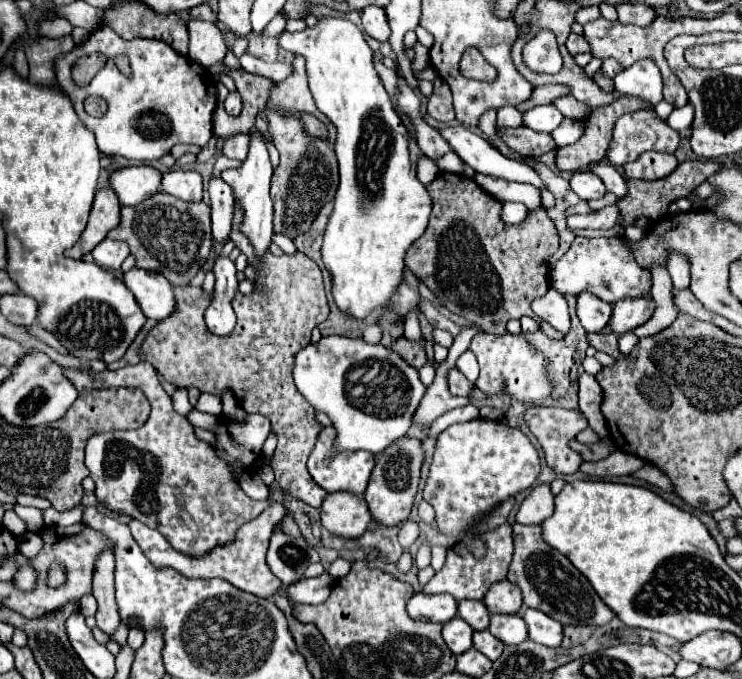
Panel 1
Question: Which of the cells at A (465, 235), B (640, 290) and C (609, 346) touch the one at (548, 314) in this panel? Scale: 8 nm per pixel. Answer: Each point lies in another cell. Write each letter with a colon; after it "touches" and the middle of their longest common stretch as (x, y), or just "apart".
A: touches (540, 317)
B: touches (557, 291)
C: apart

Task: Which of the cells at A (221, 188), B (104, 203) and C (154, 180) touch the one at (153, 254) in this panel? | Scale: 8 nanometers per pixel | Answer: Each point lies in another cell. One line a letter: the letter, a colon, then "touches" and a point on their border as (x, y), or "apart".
A: touches (211, 222)
B: touches (119, 221)
C: touches (141, 201)

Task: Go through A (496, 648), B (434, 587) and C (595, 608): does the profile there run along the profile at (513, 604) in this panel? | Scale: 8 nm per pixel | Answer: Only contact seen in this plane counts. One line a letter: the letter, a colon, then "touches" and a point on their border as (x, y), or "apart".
A: apart
B: touches (491, 585)
C: touches (515, 584)

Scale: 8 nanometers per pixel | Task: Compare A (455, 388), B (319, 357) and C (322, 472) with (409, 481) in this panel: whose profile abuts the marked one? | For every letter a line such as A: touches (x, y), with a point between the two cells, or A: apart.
A: apart
B: touches (390, 444)
C: touches (370, 475)

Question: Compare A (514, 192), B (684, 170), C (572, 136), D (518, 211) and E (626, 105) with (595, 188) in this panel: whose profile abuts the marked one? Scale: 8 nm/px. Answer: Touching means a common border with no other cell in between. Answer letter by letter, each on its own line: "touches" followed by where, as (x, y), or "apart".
A: apart
B: touches (598, 198)
C: apart
D: apart
E: touches (580, 170)

